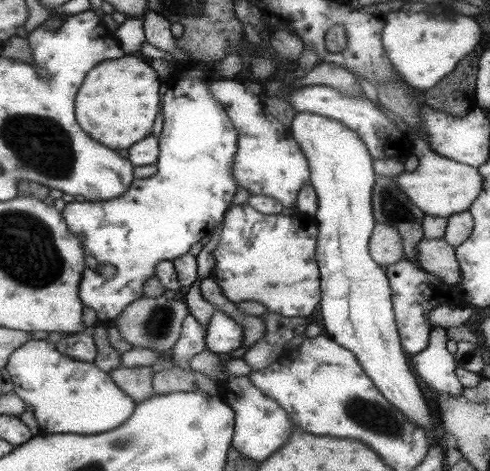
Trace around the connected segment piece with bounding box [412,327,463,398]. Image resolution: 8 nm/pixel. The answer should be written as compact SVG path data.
M440 327L431 328L431 337L423 353L412 356L412 367L416 374L436 392L447 396L462 396L463 386L456 377L455 356L447 350L447 330Z

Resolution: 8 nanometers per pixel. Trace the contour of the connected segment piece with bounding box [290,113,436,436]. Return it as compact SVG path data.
M297 113L290 125L290 130L296 142L299 143L300 150L304 152L311 164L311 185L319 199L319 208L315 216L319 246L316 248L315 258L319 262L322 286L320 312L322 312L322 322L326 334L339 346L346 348L356 356L376 389L395 409L410 420L414 426L422 428L428 436L430 434L434 436L436 424L432 418L432 410L422 394L422 388L418 386L418 380L412 374L412 368L408 366L410 362L408 362L406 351L403 350L402 340L398 336L399 328L395 320L395 310L392 310L392 302L390 302L391 284L388 284L384 267L377 263L370 253L370 240L377 223L374 210L372 210L372 188L376 184L377 176L372 168L372 154L366 143L360 138L360 134L343 123L326 118L324 115Z

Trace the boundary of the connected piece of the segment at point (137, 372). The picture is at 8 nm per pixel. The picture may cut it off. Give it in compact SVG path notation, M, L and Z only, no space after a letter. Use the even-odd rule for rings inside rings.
M122 367L110 371L114 382L137 404L154 397L152 367Z

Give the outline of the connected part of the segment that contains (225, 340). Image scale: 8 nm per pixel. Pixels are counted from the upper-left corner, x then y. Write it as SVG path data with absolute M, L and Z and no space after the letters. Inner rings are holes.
M218 309L212 314L207 330L207 347L215 354L232 353L243 346L243 328Z

